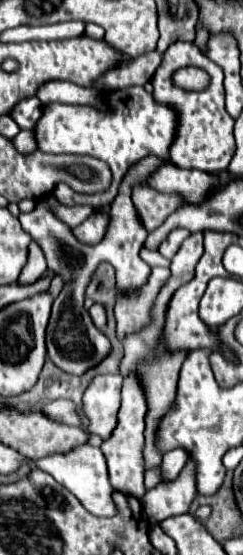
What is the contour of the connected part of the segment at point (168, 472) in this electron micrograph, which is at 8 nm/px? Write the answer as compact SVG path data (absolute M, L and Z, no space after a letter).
M183 449L167 451L167 455L163 455L163 463L161 463L161 469L163 469L163 481L175 479L175 477L181 473L181 469L185 467L187 459L189 459L189 457L183 453Z

